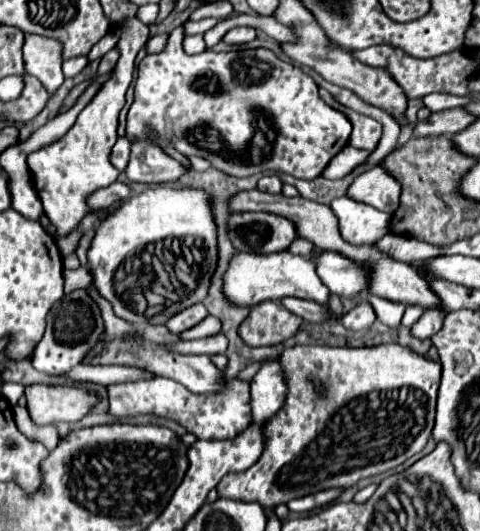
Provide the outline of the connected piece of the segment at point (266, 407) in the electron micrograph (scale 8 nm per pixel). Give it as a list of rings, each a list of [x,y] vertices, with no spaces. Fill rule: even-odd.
[[[279,361],[263,363],[251,379],[251,417],[253,425],[265,423],[273,413],[279,411],[285,399],[285,381],[281,375]]]

